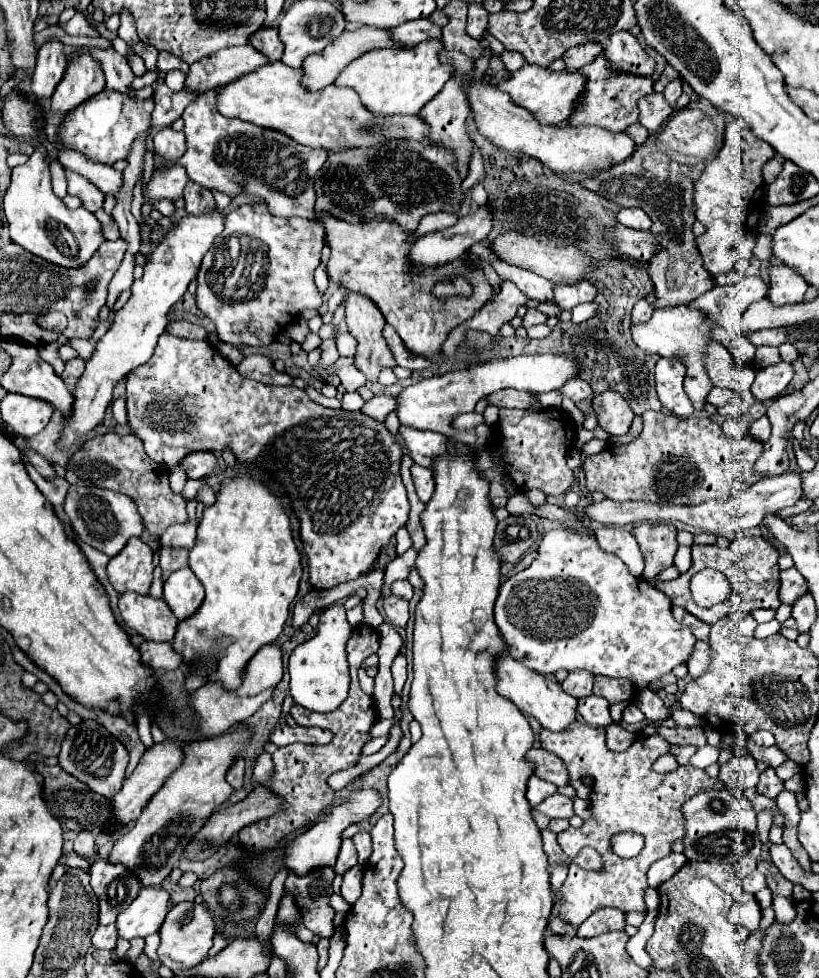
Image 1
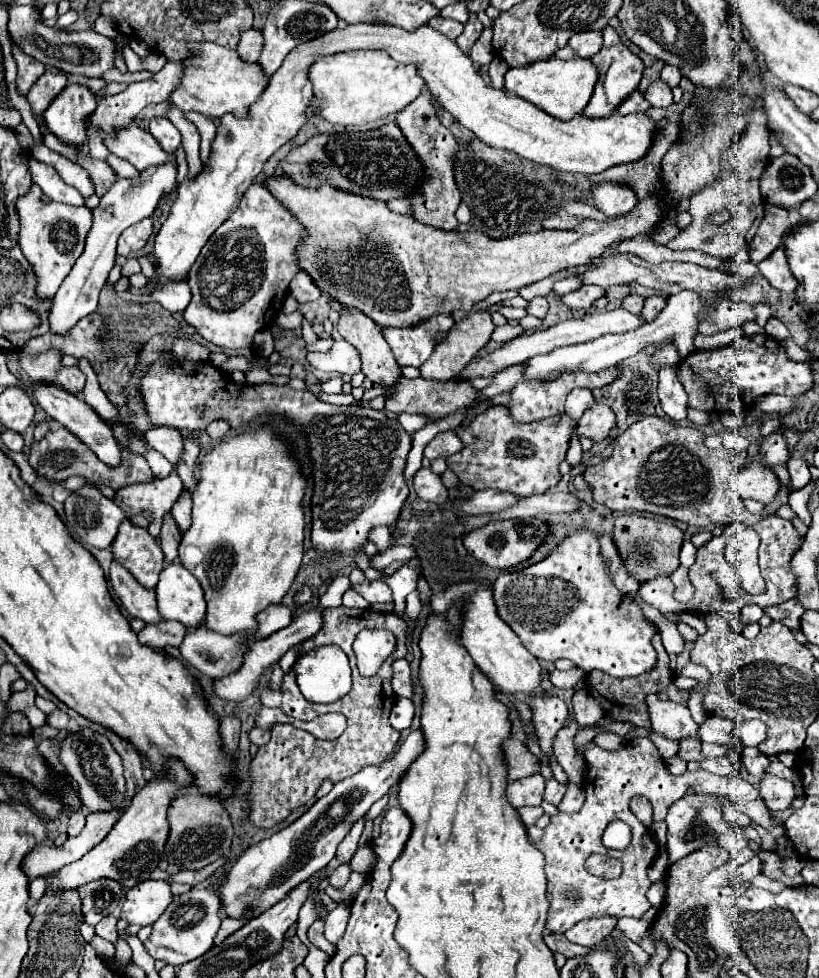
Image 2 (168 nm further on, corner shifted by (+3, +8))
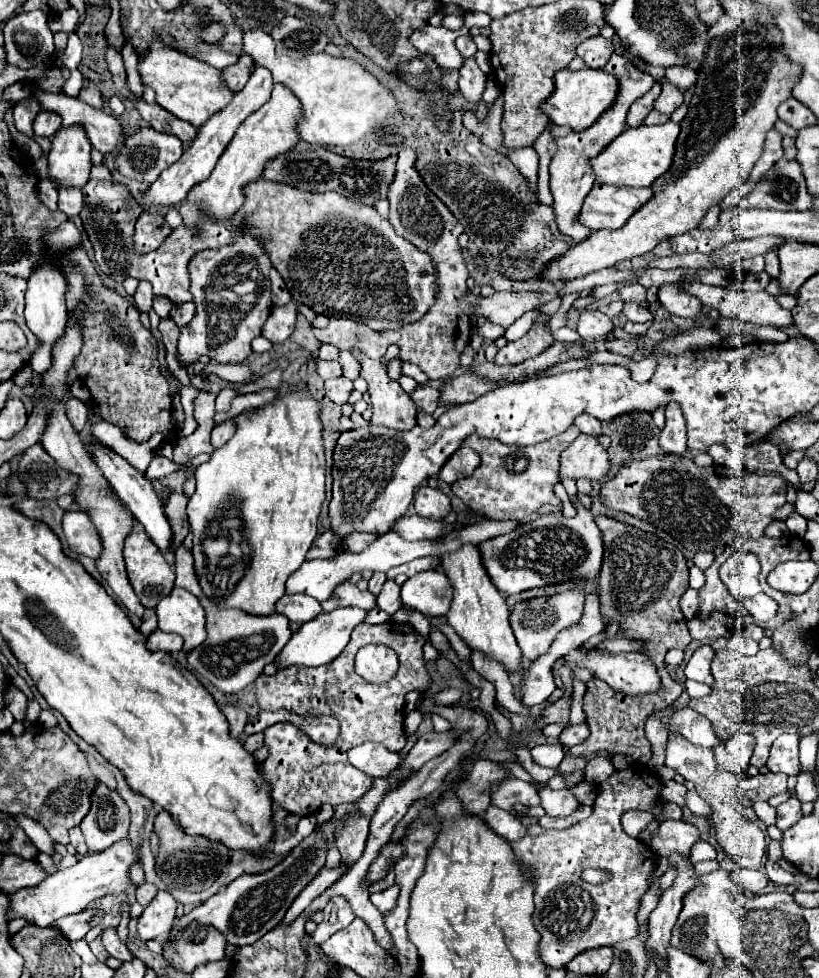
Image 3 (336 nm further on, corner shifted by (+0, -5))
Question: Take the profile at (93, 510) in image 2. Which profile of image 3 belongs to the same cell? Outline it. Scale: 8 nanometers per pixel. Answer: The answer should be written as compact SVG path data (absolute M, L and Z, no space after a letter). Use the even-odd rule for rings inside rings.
M66 511L62 519L62 529L66 535L66 541L72 551L88 555L92 559L98 559L102 553L102 539L94 523L90 521L90 515L84 511Z

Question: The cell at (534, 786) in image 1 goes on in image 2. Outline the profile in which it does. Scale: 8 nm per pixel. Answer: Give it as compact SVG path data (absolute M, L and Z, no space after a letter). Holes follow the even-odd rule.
M533 774L511 782L507 786L507 800L515 808L537 806L543 800L543 790L545 790L545 778L541 774Z

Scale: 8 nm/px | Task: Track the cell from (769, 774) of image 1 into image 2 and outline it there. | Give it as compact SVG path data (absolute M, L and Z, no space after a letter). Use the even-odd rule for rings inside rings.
M763 776L759 782L759 794L771 810L787 810L795 800L793 784L777 776Z

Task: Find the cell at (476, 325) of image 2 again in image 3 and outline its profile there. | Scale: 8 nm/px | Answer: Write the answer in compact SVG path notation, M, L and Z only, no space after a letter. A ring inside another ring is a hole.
M418 385L416 391L412 393L412 401L416 403L418 409L426 413L434 413L436 407L440 405L440 389L434 389L430 385Z

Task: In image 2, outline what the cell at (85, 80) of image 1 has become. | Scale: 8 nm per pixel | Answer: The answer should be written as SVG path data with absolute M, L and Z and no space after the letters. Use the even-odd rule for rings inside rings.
M69 84L43 112L43 118L59 142L77 148L87 140L87 118L95 108L97 100L89 88Z

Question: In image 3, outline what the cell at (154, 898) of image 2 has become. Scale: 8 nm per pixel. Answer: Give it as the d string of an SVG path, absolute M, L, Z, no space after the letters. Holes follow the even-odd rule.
M158 891L150 905L144 909L144 913L138 917L138 937L142 941L148 939L164 941L174 927L174 917L176 917L174 897L168 891Z

